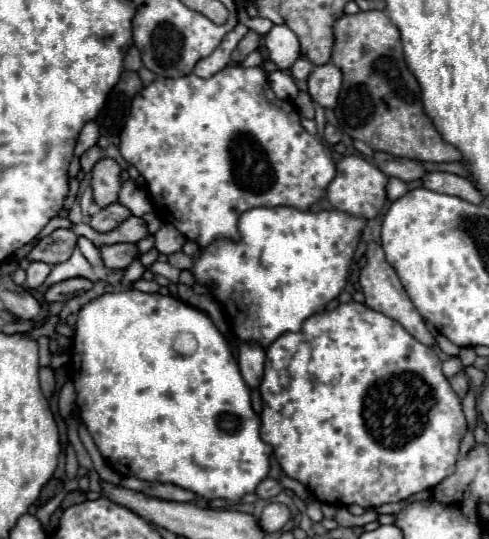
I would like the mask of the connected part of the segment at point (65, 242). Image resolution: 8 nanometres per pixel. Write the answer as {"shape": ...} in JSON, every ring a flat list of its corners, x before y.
{"shape":[[58,228,54,230,50,236,42,238,32,250,30,254,26,256,28,262,34,262,34,260,40,260,40,262,46,262,50,266,54,264,60,264,64,260,70,258,74,246,76,246,76,234,68,228]]}

